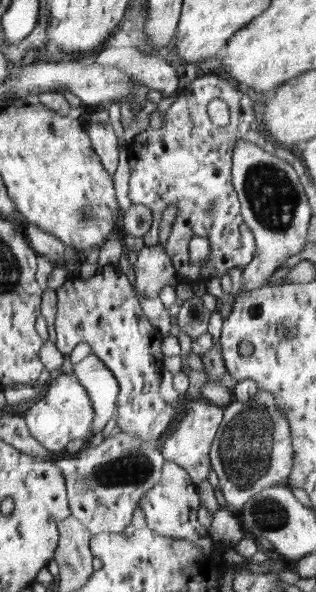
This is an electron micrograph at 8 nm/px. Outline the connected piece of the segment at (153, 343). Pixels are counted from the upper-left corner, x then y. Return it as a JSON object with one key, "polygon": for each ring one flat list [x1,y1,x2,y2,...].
{"polygon":[[119,263,104,266,87,279,69,278,56,290,56,343,65,358,77,344,89,344,91,352,108,364,121,385,116,424,123,432,155,443,171,428,179,410,161,394,164,336,143,314,135,289]]}

